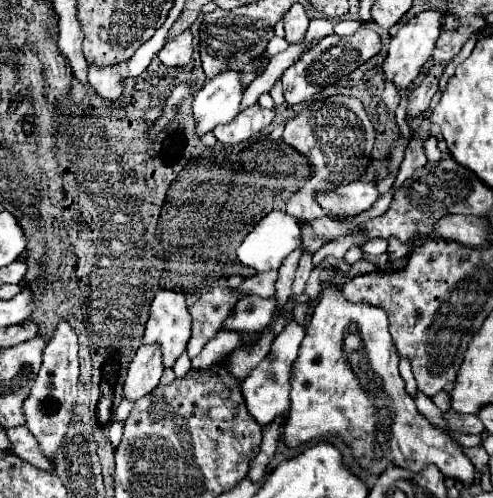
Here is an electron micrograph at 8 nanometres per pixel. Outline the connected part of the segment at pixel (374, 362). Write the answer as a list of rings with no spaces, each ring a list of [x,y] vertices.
[[[329,284],[321,292],[321,300],[313,310],[313,318],[307,326],[307,334],[301,342],[299,356],[293,364],[291,372],[291,412],[285,424],[283,442],[287,448],[297,448],[317,436],[335,434],[339,436],[353,452],[357,454],[357,462],[369,474],[383,474],[387,464],[395,464],[399,468],[421,472],[425,466],[435,464],[445,476],[457,478],[461,482],[473,480],[473,464],[463,454],[461,446],[453,442],[445,432],[433,428],[423,416],[419,416],[415,408],[415,400],[405,392],[405,382],[397,370],[399,356],[397,348],[389,336],[387,314],[381,308],[371,304],[347,304],[343,296],[339,296],[339,286]]]

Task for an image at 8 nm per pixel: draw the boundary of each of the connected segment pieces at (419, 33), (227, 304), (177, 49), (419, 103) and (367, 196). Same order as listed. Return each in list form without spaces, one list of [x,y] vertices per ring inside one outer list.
[[[427,10],[427,12],[417,14],[411,22],[407,22],[397,32],[397,36],[389,44],[387,56],[385,56],[383,66],[381,66],[385,82],[393,82],[399,90],[405,90],[405,88],[409,88],[415,82],[415,78],[423,72],[425,62],[431,60],[435,42],[437,42],[439,32],[441,32],[441,20],[443,20],[443,14],[439,14],[435,10]]]
[[[217,286],[205,296],[201,296],[191,308],[189,314],[193,318],[191,326],[191,338],[187,344],[187,354],[189,358],[197,356],[203,346],[217,336],[217,332],[223,330],[227,318],[235,310],[239,298],[243,294],[239,290],[233,290],[229,286]]]
[[[185,30],[175,40],[167,42],[157,56],[165,66],[183,66],[191,62],[191,54],[193,54],[193,36],[191,30]]]
[[[435,64],[435,66],[429,68],[429,72],[425,74],[425,78],[417,86],[417,90],[413,90],[409,94],[407,118],[417,118],[417,116],[421,116],[429,108],[431,98],[437,92],[437,82],[439,82],[441,74],[443,74],[443,66],[441,64]]]
[[[357,180],[351,184],[329,184],[327,192],[319,192],[317,200],[327,214],[359,214],[369,210],[379,198],[375,182]]]

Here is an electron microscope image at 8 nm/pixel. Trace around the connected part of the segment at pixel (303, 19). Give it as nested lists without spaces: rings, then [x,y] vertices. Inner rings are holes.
[[[301,4],[291,6],[291,10],[283,18],[283,24],[285,24],[285,40],[287,40],[287,44],[303,42],[307,26],[309,26],[309,18],[307,18]]]

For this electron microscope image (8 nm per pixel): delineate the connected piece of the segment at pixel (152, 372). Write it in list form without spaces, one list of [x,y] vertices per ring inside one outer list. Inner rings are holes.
[[[141,346],[129,364],[129,372],[123,386],[123,398],[137,402],[159,384],[161,374],[163,366],[159,364],[159,348]]]

